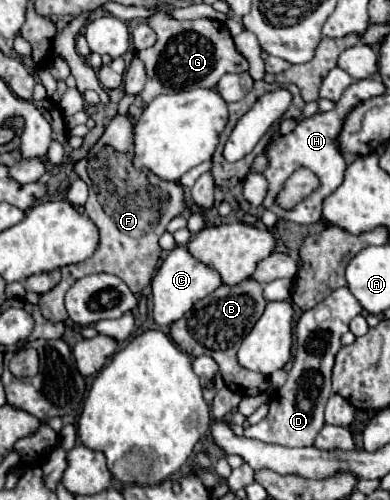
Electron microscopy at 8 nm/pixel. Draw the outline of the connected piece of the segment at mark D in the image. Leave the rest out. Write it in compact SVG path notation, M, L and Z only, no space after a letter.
M347 287L335 289L325 301L305 311L297 323L297 351L289 369L287 383L277 389L279 403L271 403L269 415L245 429L245 437L255 437L265 443L279 443L285 447L309 447L323 429L325 403L331 397L331 369L335 355L341 349L341 335L349 331L349 321L363 311L359 301Z

